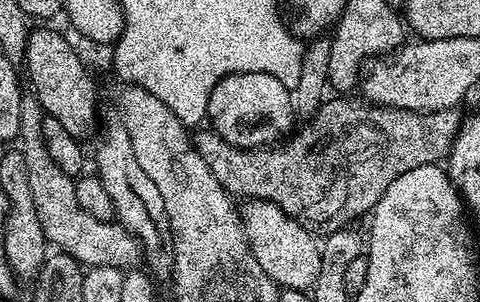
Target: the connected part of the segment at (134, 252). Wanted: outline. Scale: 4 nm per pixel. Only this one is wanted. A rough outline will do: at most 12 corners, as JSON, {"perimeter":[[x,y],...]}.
{"perimeter":[[20,102],[20,151],[47,241],[87,269],[137,269],[138,239],[92,218],[44,146],[42,107]]}

